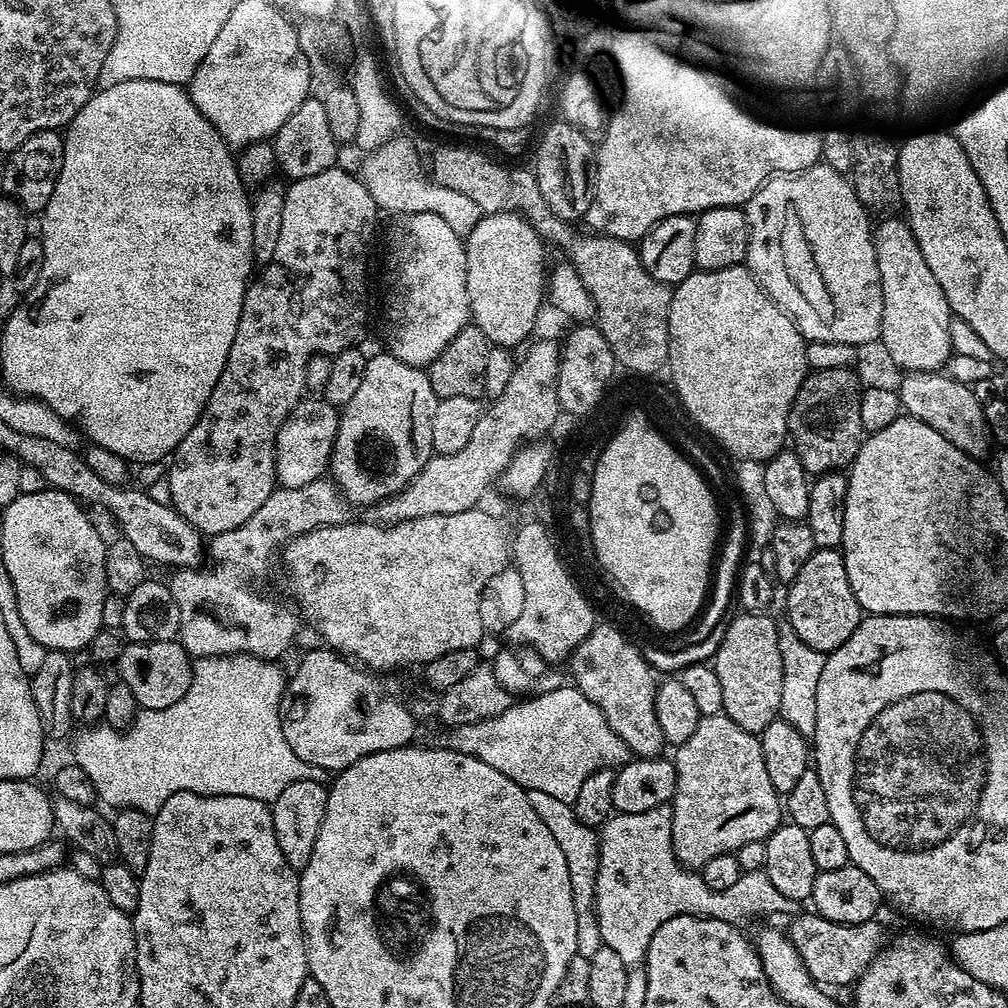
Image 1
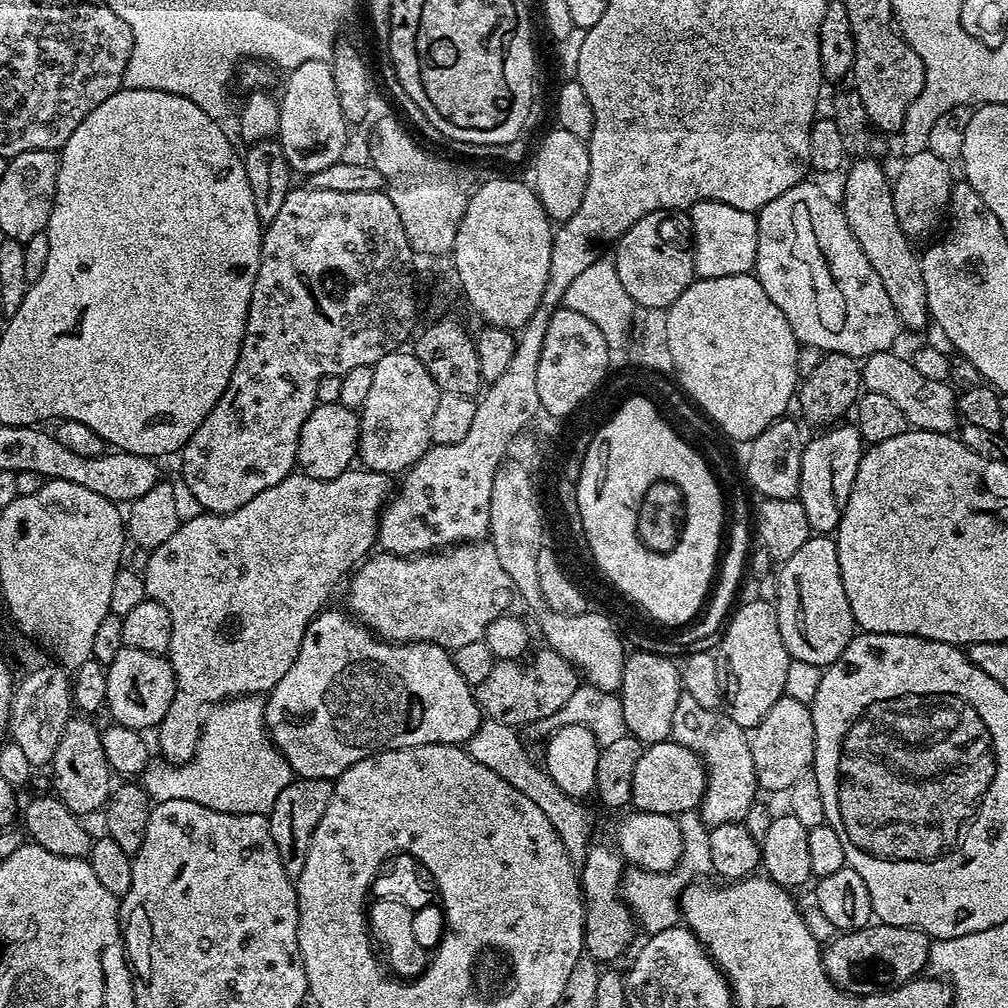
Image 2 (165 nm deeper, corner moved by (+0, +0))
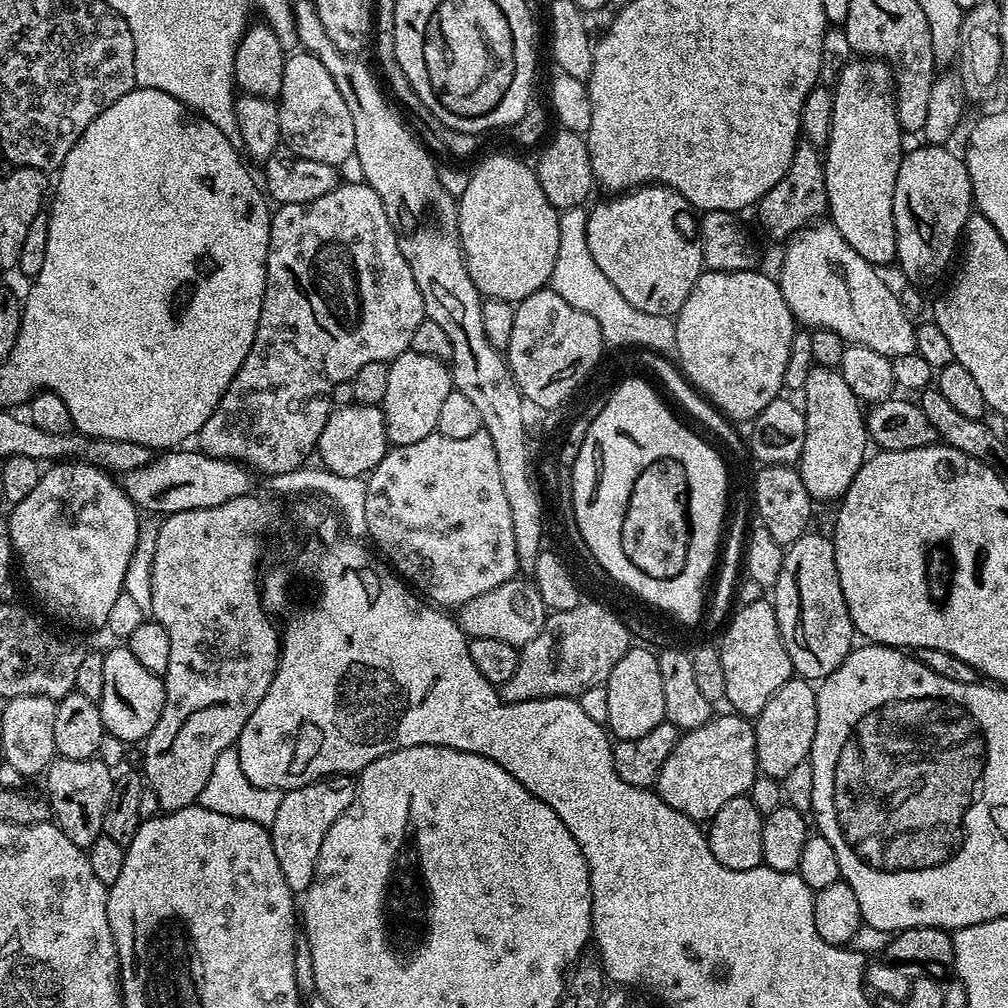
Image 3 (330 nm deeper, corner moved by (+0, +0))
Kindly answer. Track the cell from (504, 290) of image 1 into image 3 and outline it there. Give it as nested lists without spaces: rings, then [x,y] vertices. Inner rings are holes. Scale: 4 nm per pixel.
[[[488,156],[476,169],[471,169],[466,190],[458,198],[458,230],[460,231],[460,245],[464,251],[466,270],[474,282],[474,286],[479,290],[481,297],[519,302],[525,300],[527,296],[534,294],[540,288],[545,287],[552,278],[554,258],[558,258],[559,221],[560,212],[546,198],[546,194],[542,194],[542,186],[536,177],[536,169],[531,163],[523,164],[522,161],[515,160],[512,156]]]

